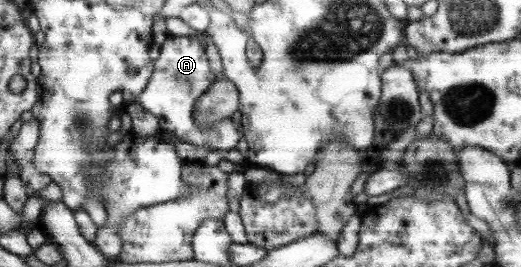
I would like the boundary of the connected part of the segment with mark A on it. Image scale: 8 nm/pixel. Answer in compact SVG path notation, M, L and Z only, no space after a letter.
M169 36L160 46L160 57L155 62L153 76L150 77L144 94L136 102L156 116L161 131L169 130L188 144L209 146L211 151L221 152L224 158L229 150L236 148L238 141L244 136L244 128L241 124L235 124L231 118L225 118L209 128L197 126L194 117L195 101L200 100L215 81L204 44L196 36Z

